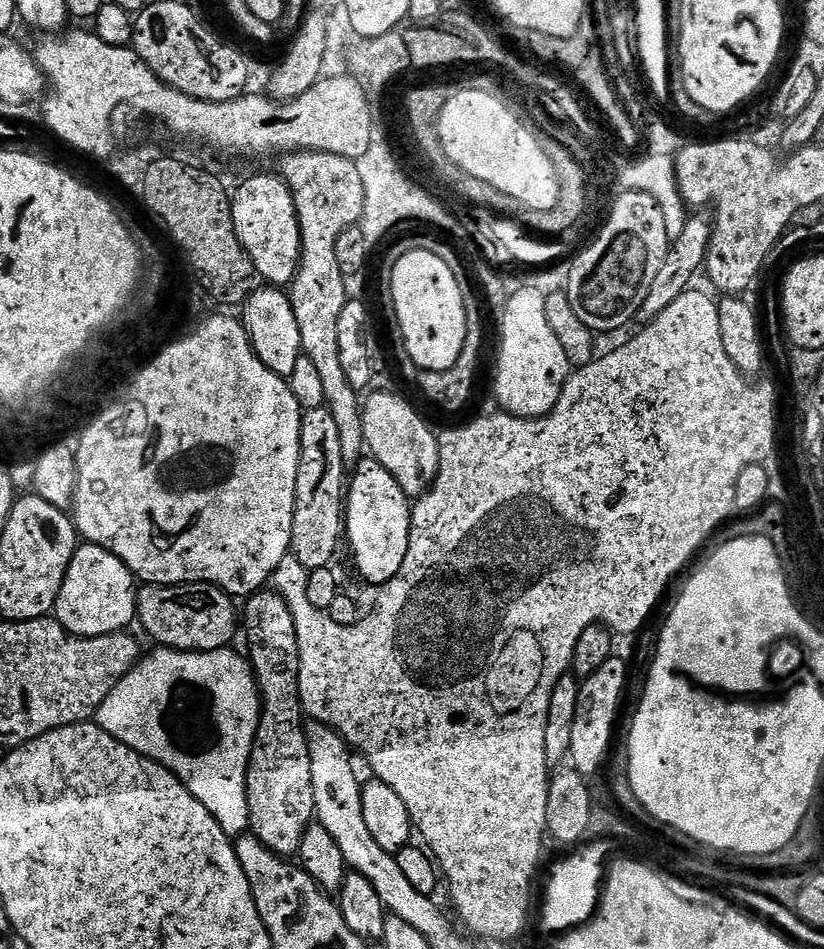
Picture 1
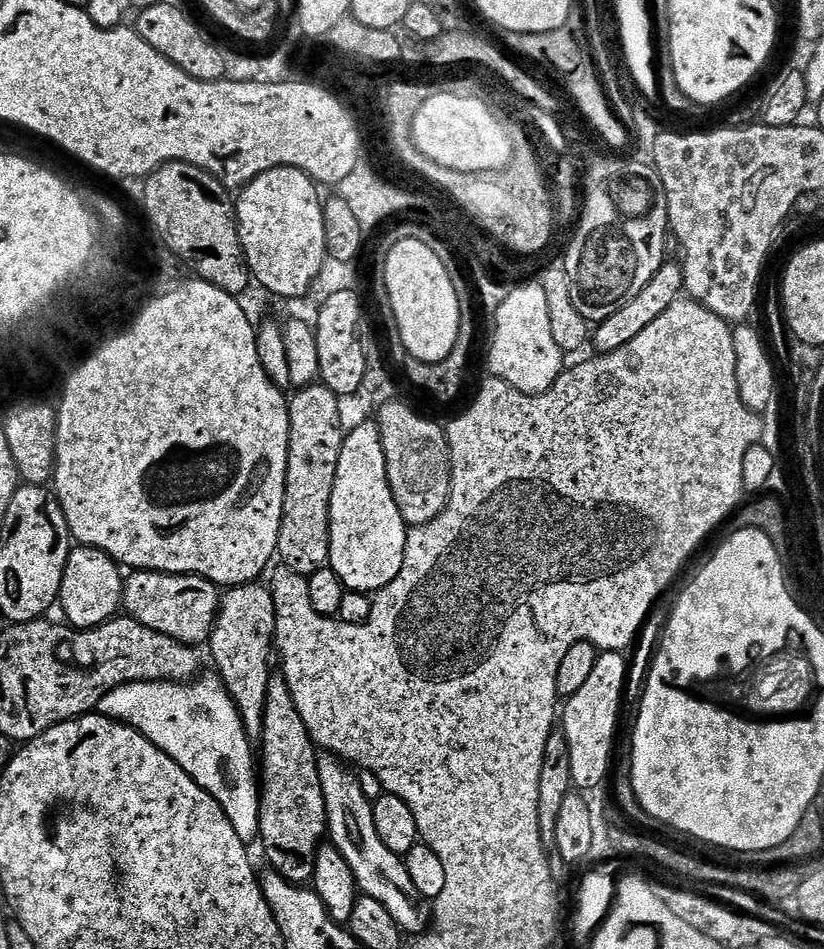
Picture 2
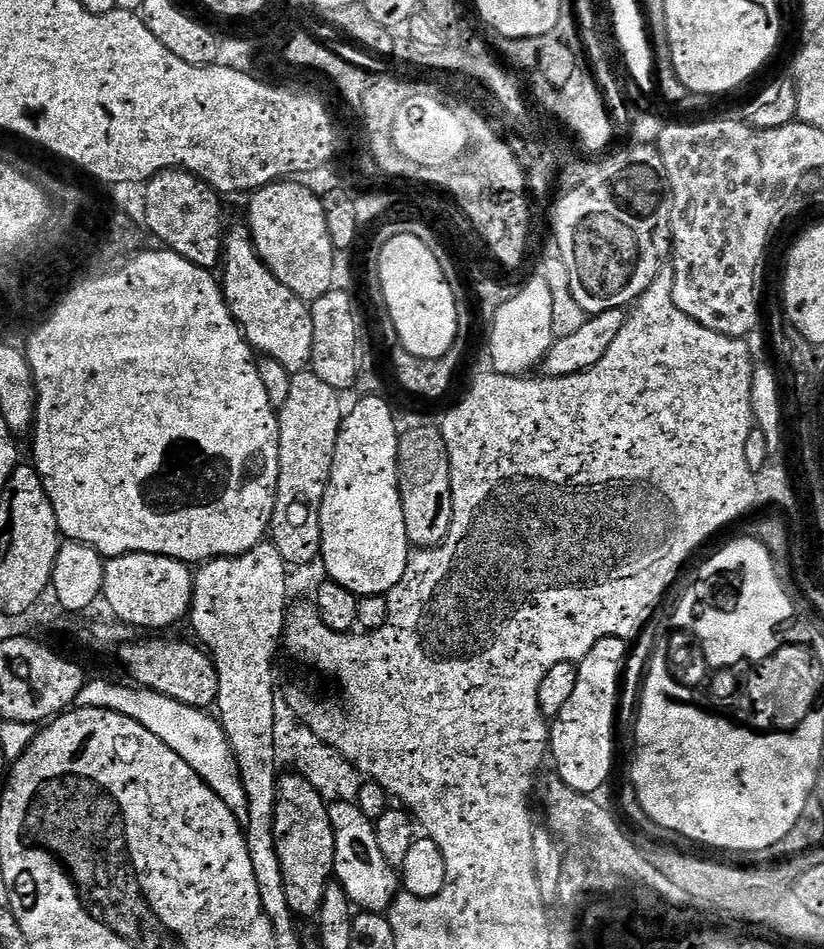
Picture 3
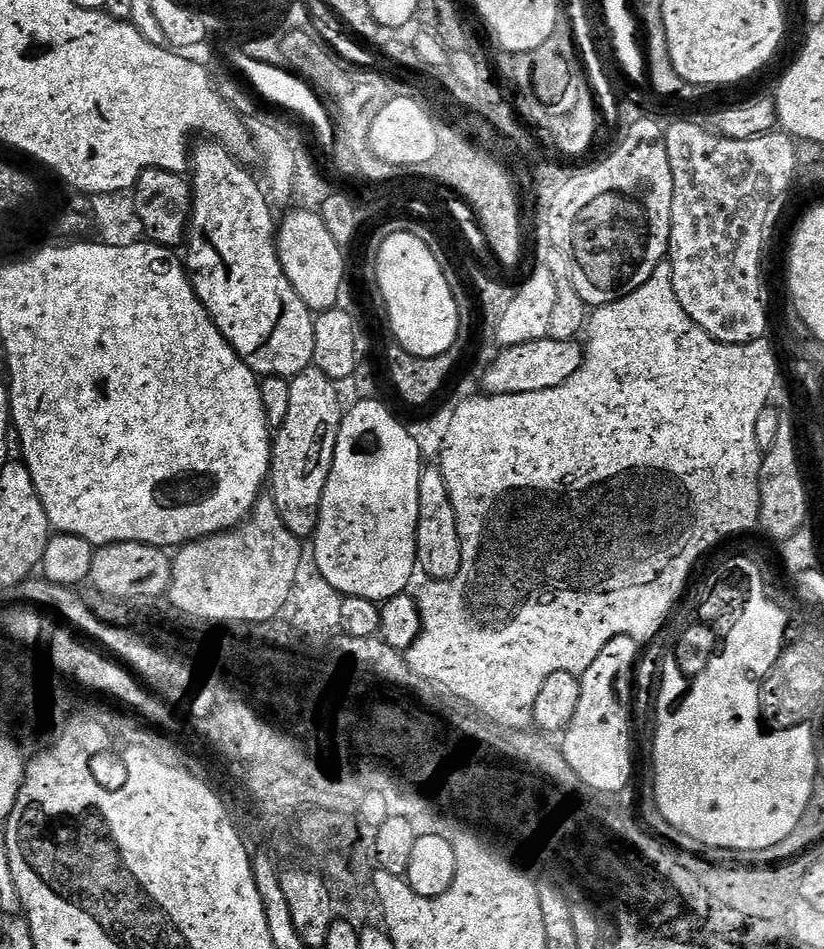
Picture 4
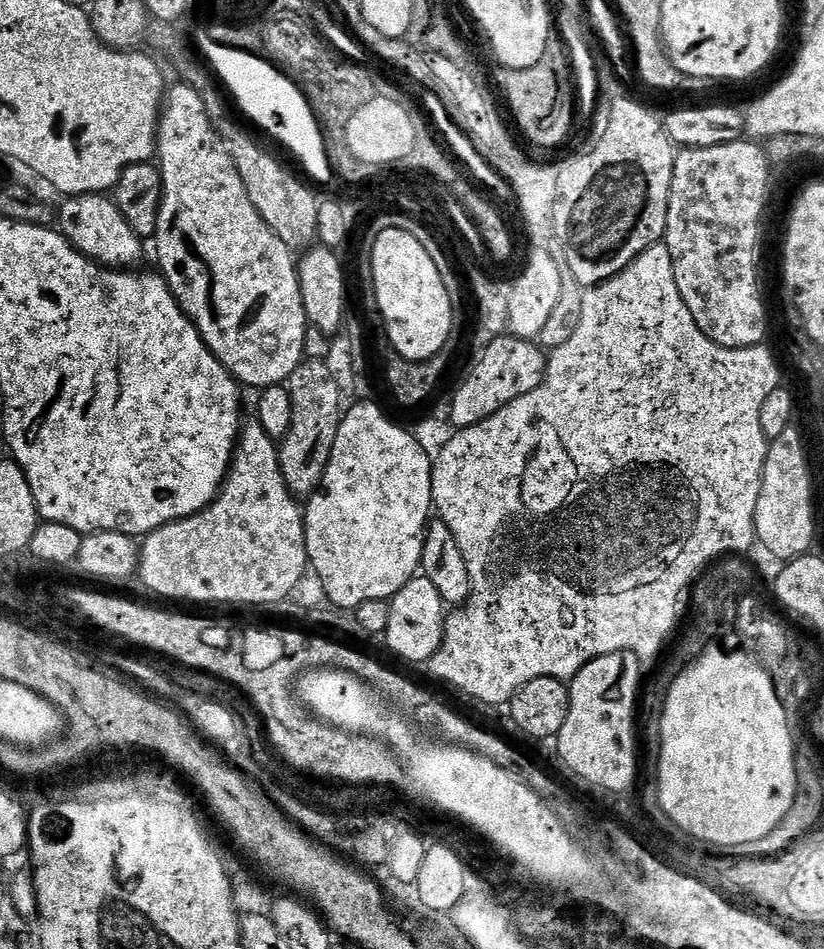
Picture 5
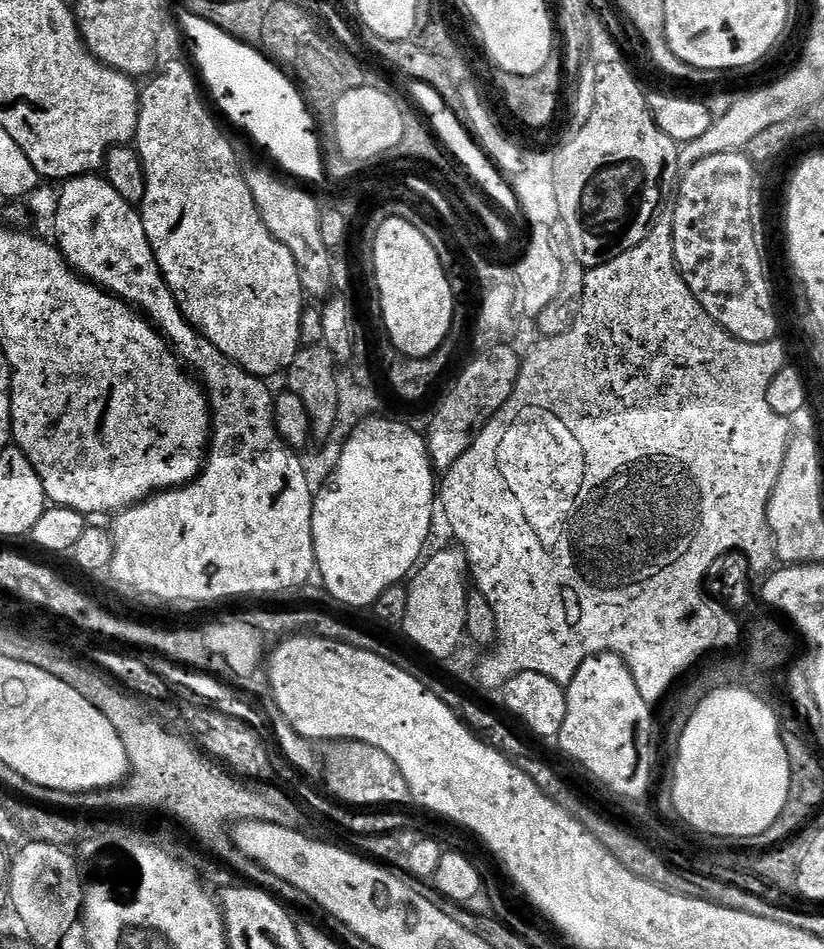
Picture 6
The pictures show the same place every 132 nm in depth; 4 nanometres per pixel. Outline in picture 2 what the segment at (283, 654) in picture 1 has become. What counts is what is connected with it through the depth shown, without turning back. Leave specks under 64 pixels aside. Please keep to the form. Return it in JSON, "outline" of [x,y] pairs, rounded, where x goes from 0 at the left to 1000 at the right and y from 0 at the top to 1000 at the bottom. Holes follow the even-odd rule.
{"outline":[[[331,710],[326,714],[323,723],[323,748],[318,757],[318,773],[314,778],[313,784],[313,838],[316,841],[316,880],[314,884],[320,885],[320,898],[325,901],[325,906],[329,914],[343,927],[352,928],[353,932],[362,932],[365,934],[373,933],[377,928],[381,921],[382,904],[386,900],[391,886],[394,884],[398,877],[398,859],[396,858],[396,841],[391,837],[391,824],[386,816],[386,807],[383,806],[386,800],[386,789],[380,784],[376,773],[371,769],[371,761],[367,761],[367,752],[362,752],[362,744],[357,744],[357,731],[352,731],[352,723],[350,718],[345,715],[343,711]]]}

